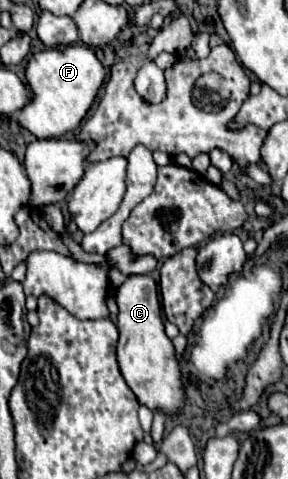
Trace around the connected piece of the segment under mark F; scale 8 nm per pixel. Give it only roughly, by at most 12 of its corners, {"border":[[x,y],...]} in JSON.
{"border":[[84,44],[26,64],[18,122],[36,138],[82,122],[104,68]]}

